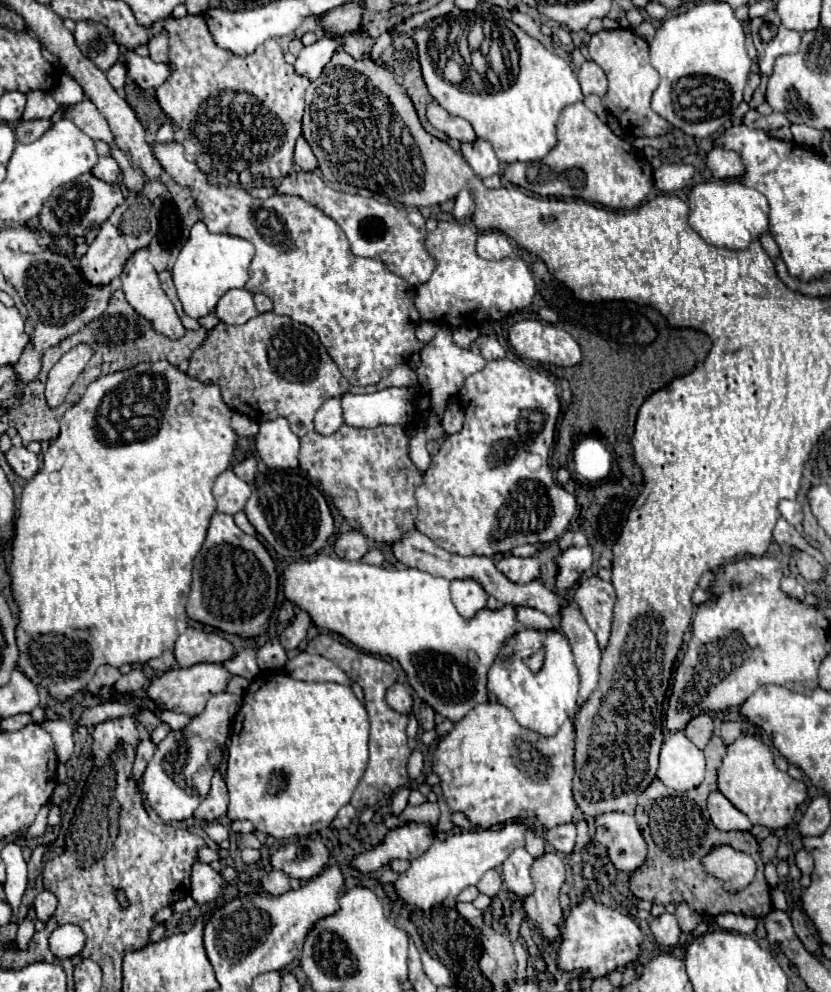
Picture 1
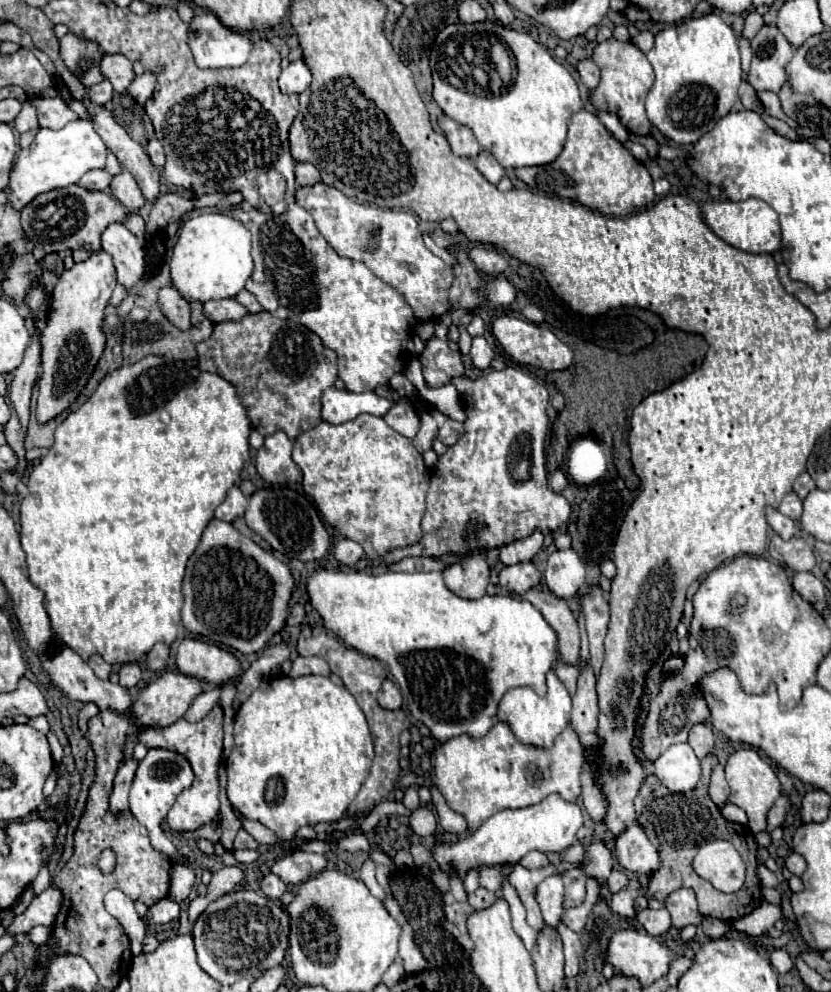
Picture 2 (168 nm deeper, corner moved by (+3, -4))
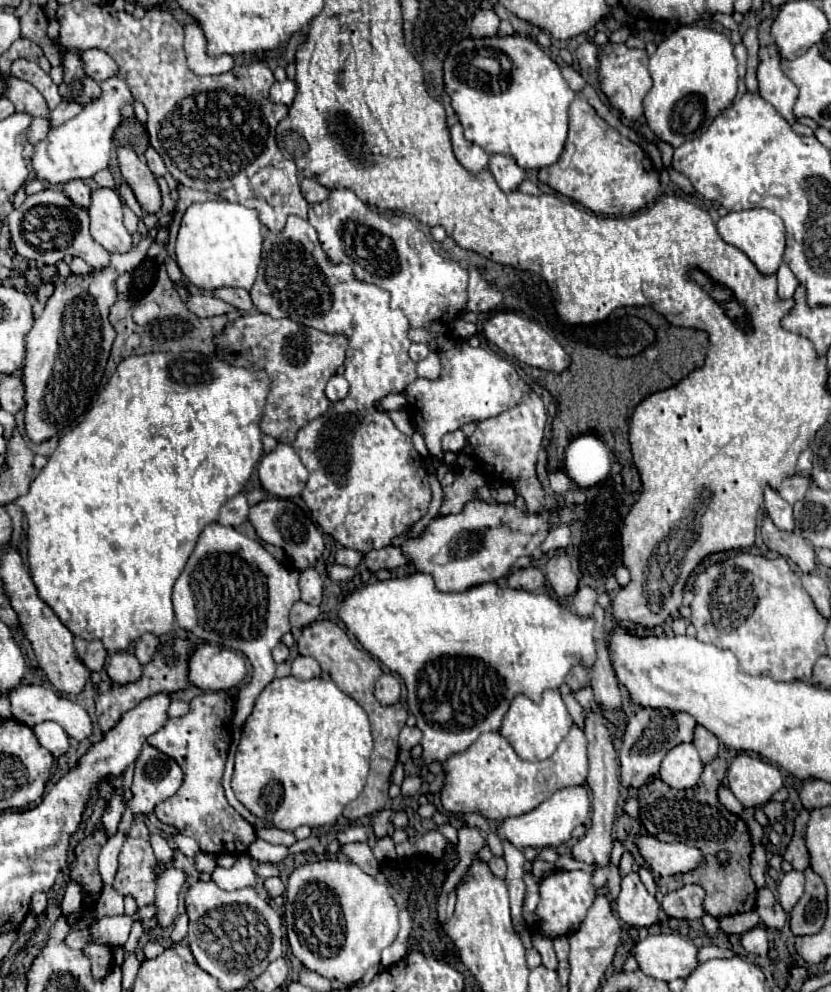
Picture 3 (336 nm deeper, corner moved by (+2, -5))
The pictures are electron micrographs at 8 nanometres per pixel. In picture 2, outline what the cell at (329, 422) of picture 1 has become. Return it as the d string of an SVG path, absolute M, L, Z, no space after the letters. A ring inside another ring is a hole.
M331 387L323 393L321 405L323 405L323 409L321 409L323 421L331 423L331 425L341 425L345 421L355 419L361 413L383 417L391 409L393 399L377 397L375 393L355 395L355 393L345 393L341 389Z

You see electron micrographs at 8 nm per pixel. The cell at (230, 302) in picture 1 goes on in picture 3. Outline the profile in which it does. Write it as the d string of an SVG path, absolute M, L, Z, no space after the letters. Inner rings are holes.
M198 292L198 294L188 294L186 308L194 312L198 318L208 318L208 316L218 316L218 314L234 314L234 308L218 298L214 298L208 292Z

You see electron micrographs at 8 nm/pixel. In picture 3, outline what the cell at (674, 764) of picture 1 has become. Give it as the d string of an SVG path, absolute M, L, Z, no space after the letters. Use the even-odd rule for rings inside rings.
M678 744L662 760L660 778L670 788L686 790L698 782L702 768L704 768L704 764L700 762L700 756L698 756L698 750L694 748L694 744Z

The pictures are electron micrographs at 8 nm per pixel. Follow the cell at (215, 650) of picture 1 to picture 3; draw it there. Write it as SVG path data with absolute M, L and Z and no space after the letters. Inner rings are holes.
M198 644L190 658L188 678L204 692L236 688L246 675L245 657L230 648Z

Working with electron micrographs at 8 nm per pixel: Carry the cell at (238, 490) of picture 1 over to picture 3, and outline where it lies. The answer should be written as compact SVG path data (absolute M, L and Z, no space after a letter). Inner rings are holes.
M238 494L234 496L232 500L228 500L222 510L220 510L220 518L218 522L220 524L226 524L226 526L232 526L232 528L238 528L242 522L246 522L248 518L248 502L246 502L246 496L244 494Z

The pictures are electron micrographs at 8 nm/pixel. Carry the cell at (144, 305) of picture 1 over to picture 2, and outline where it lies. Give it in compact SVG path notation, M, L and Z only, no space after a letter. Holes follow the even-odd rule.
M113 223L105 229L101 241L115 261L117 281L131 293L145 273L145 239L135 237L121 223Z

